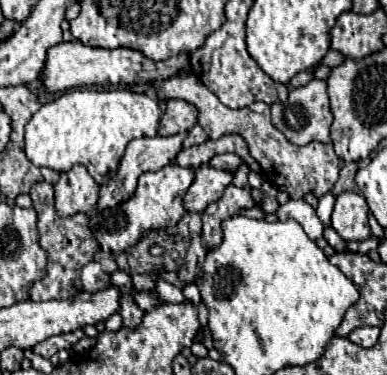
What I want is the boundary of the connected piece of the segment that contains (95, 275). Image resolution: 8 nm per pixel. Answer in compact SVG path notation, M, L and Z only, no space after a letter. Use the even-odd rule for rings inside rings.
M89 261L81 269L81 281L83 281L83 289L89 291L89 293L95 293L99 289L105 289L111 283L109 273L105 273L97 261Z

